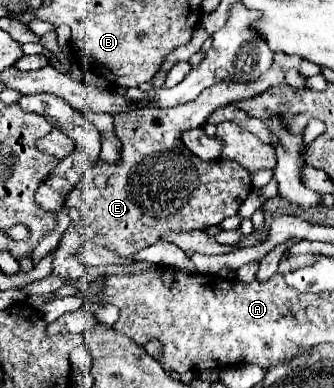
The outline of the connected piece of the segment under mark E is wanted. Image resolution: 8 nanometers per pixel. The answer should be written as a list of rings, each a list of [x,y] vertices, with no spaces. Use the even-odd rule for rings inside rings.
[[[276,54],[272,68],[256,82],[218,82],[184,106],[168,110],[142,108],[132,114],[116,114],[114,134],[122,144],[120,160],[116,164],[92,164],[82,180],[68,192],[64,208],[70,216],[70,226],[62,234],[54,252],[52,274],[66,280],[80,278],[84,266],[76,260],[76,248],[84,242],[96,242],[120,256],[134,256],[142,248],[156,244],[166,230],[204,230],[234,216],[250,194],[250,172],[238,162],[226,158],[210,162],[188,160],[192,154],[182,144],[180,134],[188,126],[204,124],[208,114],[216,108],[228,106],[234,100],[252,98],[254,94],[268,90],[272,84],[284,82],[304,88],[306,78],[298,72],[300,62],[302,60],[296,56]]]

